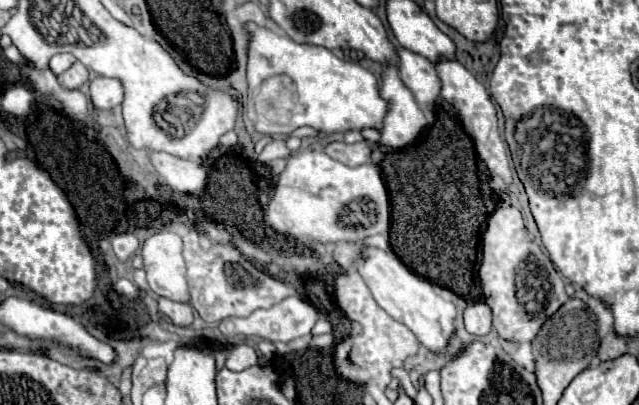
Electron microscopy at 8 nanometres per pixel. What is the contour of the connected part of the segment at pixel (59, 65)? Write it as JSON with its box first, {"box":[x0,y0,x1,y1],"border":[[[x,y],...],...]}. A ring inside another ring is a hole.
{"box":[49,54,75,74],"border":[[[57,54],[57,56],[51,58],[49,66],[51,66],[51,70],[53,70],[55,74],[61,74],[61,72],[65,72],[67,68],[71,68],[73,62],[75,62],[75,58],[73,58],[71,54]]]}

